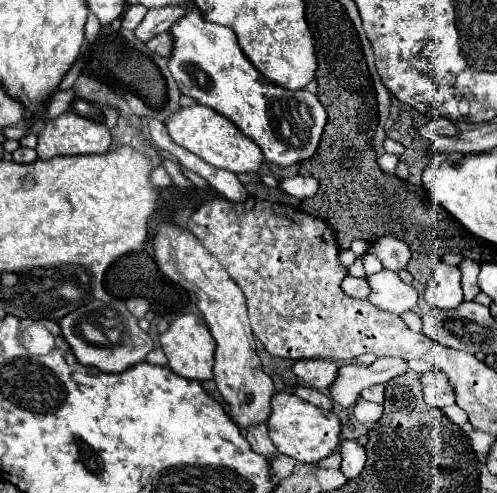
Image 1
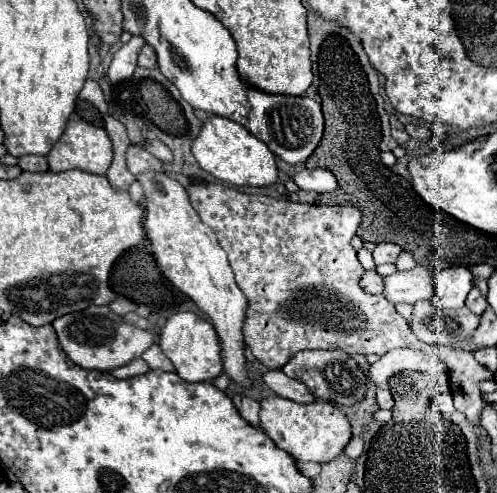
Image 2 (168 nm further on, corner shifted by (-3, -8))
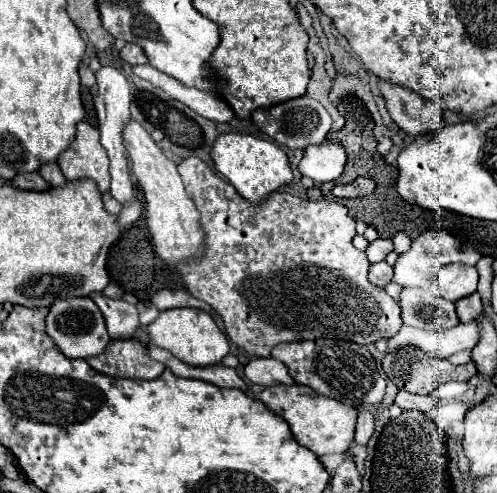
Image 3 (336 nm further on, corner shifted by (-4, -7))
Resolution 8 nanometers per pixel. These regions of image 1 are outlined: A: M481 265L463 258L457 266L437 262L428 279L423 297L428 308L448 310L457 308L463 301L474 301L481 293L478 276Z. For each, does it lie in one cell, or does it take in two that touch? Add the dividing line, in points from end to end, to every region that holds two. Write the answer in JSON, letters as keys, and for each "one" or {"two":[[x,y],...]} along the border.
{"A":{"two":[[457,265],[460,272],[463,300]]}}

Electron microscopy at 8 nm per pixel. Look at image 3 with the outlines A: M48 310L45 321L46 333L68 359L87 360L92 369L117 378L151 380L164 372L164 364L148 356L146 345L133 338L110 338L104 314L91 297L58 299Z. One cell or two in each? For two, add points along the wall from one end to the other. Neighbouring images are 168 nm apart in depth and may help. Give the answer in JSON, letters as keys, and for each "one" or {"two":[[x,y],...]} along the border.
{"A":{"two":[[112,340],[102,353],[96,354],[87,360]]}}

